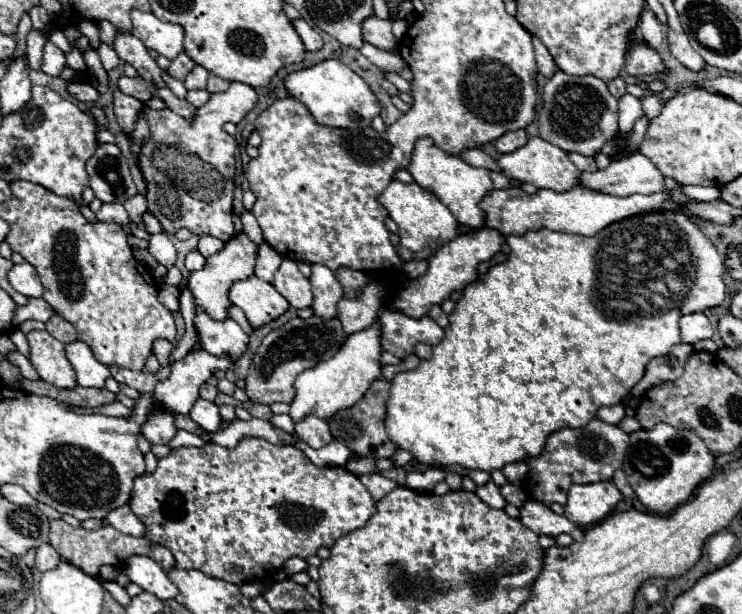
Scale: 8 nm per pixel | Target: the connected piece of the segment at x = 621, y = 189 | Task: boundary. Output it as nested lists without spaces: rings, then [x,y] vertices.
[[[632,154],[620,162],[612,162],[606,170],[596,172],[582,172],[582,184],[588,188],[596,188],[600,192],[608,192],[614,196],[630,196],[630,194],[652,194],[664,190],[664,176],[654,166],[652,160],[648,160],[644,154]]]

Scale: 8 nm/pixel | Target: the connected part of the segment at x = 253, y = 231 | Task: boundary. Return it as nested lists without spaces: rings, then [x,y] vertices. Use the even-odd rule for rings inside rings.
[[[242,212],[242,224],[244,224],[244,234],[246,234],[256,246],[260,246],[260,244],[264,242],[264,238],[262,238],[262,230],[260,230],[256,218],[254,218],[250,212]]]

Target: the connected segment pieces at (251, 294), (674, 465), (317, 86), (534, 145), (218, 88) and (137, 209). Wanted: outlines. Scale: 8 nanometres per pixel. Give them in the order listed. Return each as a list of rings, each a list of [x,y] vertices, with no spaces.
[[[256,276],[234,282],[230,288],[230,300],[244,310],[254,328],[264,326],[288,310],[288,300],[272,284]]]
[[[658,424],[652,430],[630,434],[630,444],[624,458],[624,474],[636,498],[656,514],[670,514],[680,504],[688,502],[692,492],[706,482],[714,472],[716,458],[692,430],[676,430],[670,424]]]
[[[324,60],[312,68],[292,72],[286,78],[286,88],[290,96],[300,100],[308,106],[316,122],[328,124],[334,128],[368,128],[372,124],[372,118],[380,114],[382,106],[370,86],[360,78],[354,70],[350,70],[340,60]]]
[[[538,136],[528,138],[526,146],[518,148],[510,154],[502,154],[498,158],[498,166],[500,166],[502,174],[508,176],[510,180],[516,180],[522,184],[528,182],[528,184],[534,184],[536,188],[550,188],[554,192],[568,192],[580,184],[580,170],[570,162],[568,154],[562,148],[542,140]]]
[[[214,74],[208,76],[208,86],[206,86],[208,92],[224,92],[228,86],[230,86],[228,80],[222,80],[222,78],[214,76]]]
[[[137,194],[136,196],[126,200],[123,205],[126,211],[128,211],[131,221],[136,224],[142,222],[142,214],[147,210],[147,202],[144,196]]]

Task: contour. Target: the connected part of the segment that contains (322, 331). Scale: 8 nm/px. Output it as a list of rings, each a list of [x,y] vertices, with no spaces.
[[[316,316],[308,320],[294,318],[284,326],[268,332],[252,358],[252,364],[246,376],[246,388],[244,388],[246,396],[258,404],[292,402],[292,396],[296,392],[292,384],[296,376],[308,368],[314,368],[318,362],[334,356],[340,344],[344,344],[344,340],[346,336],[336,318],[332,320],[320,320]]]

